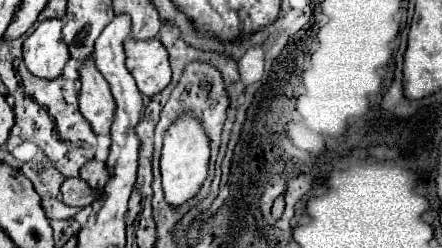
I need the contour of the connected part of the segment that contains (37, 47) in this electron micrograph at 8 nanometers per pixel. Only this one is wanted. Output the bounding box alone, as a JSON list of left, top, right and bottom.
[22,18,70,76]

